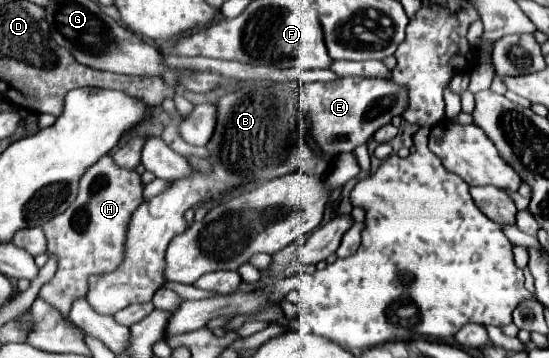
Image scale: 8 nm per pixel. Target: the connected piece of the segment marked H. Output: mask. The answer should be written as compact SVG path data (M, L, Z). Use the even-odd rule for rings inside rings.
M110 156L92 164L80 180L80 192L76 200L58 216L42 224L48 240L48 252L56 256L58 270L54 278L42 286L40 298L64 312L70 312L70 304L84 298L88 292L88 276L114 272L126 250L128 222L134 210L142 204L142 182L134 170L118 168Z

